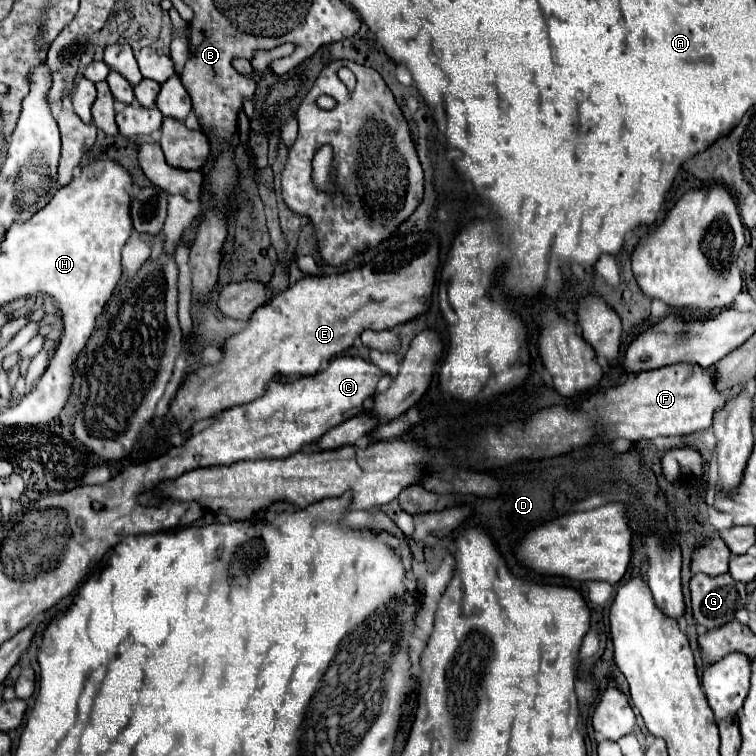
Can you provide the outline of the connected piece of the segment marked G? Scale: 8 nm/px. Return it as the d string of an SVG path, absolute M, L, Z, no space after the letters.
M695 574L689 582L689 592L691 592L691 608L693 608L693 618L705 626L705 628L719 628L721 624L733 620L733 614L737 608L745 606L745 584L733 580L729 574L721 574L721 576L701 576Z

